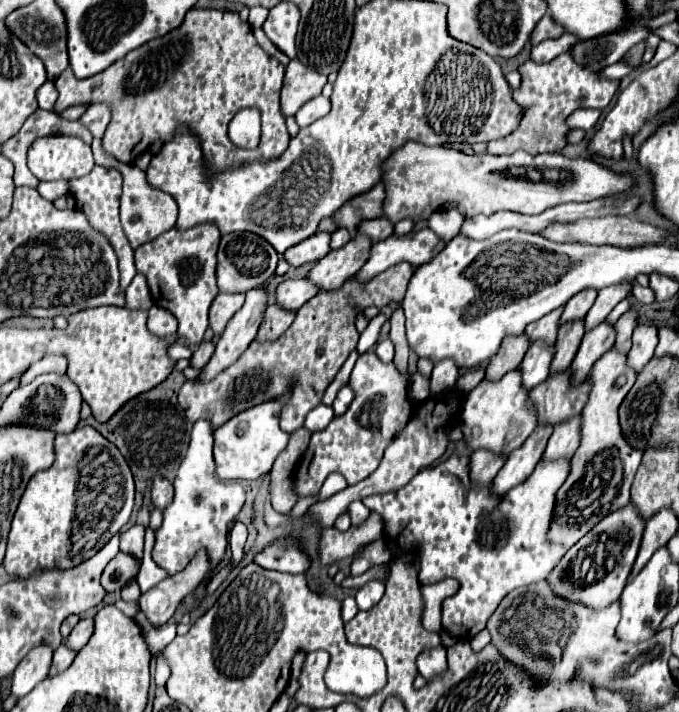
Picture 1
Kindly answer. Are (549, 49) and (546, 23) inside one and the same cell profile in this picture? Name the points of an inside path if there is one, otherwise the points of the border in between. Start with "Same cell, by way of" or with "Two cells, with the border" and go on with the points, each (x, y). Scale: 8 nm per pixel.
Two cells, with the border (533, 47), (536, 46), (536, 44), (540, 44), (540, 42), (543, 42), (544, 40), (560, 38), (560, 36), (563, 36), (565, 34), (565, 31)

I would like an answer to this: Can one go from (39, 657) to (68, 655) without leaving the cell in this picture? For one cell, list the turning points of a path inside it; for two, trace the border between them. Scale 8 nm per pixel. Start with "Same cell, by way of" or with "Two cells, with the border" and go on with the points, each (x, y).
Two cells, with the border (48, 677), (48, 672), (50, 669), (50, 664), (52, 663), (54, 649)

